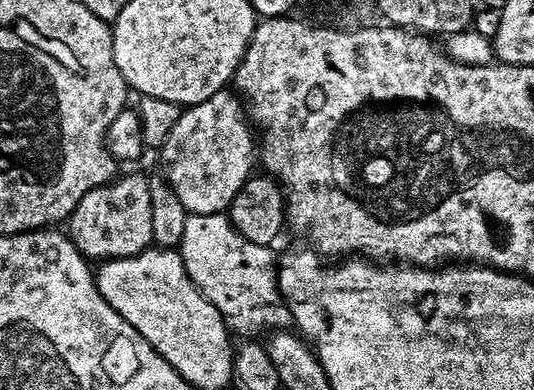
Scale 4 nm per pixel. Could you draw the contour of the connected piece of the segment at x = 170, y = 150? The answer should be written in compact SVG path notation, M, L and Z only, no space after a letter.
M225 88L212 95L212 99L204 99L204 103L183 108L180 119L176 119L176 127L172 127L160 153L166 160L164 176L176 191L180 203L184 203L187 214L221 213L229 210L234 196L245 187L246 181L255 172L256 133L244 116L243 102L229 88Z

